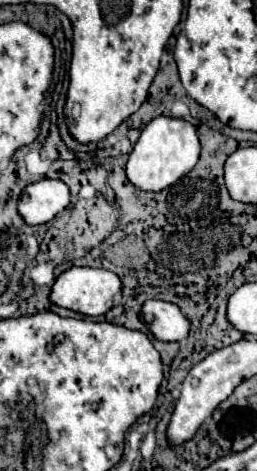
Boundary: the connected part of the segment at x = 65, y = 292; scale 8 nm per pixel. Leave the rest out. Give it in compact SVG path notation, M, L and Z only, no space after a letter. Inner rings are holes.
M71 266L69 270L65 270L63 274L57 276L51 292L49 292L49 302L69 308L73 312L85 314L85 316L101 316L105 314L111 304L113 304L113 296L121 292L121 280L117 274L103 270L103 268L77 268Z

